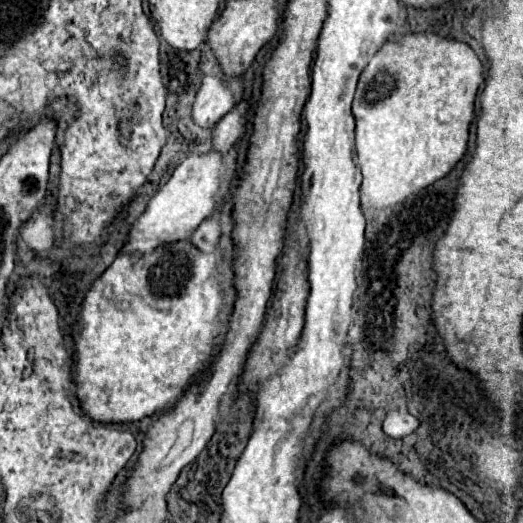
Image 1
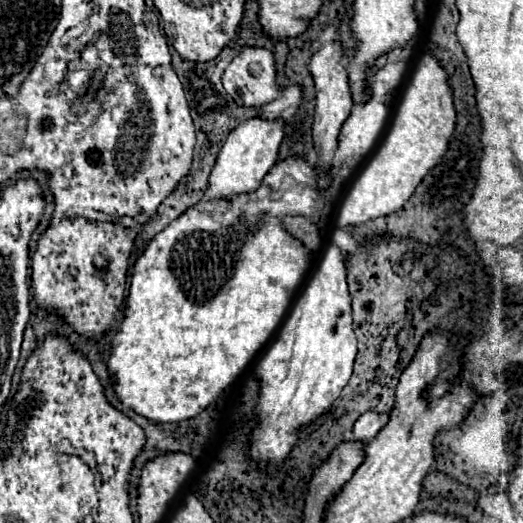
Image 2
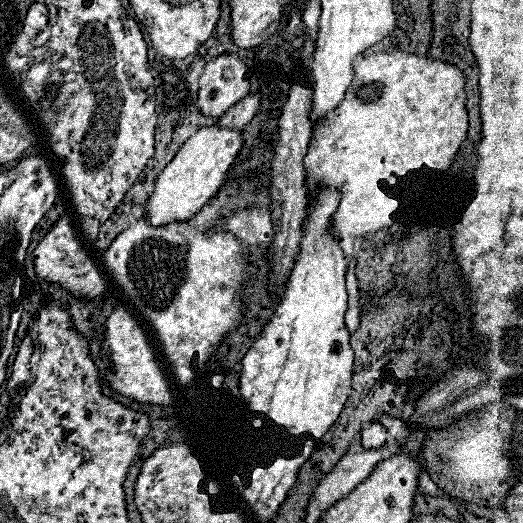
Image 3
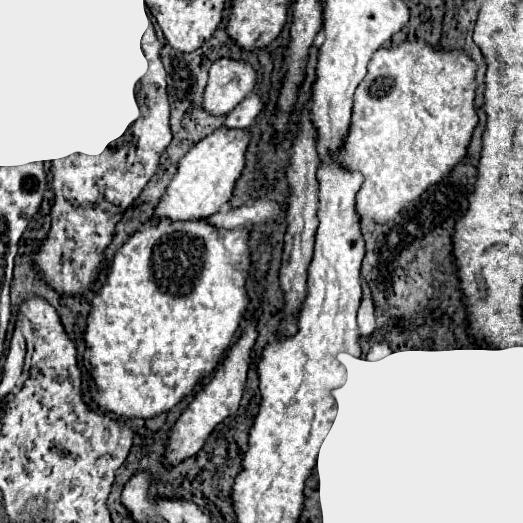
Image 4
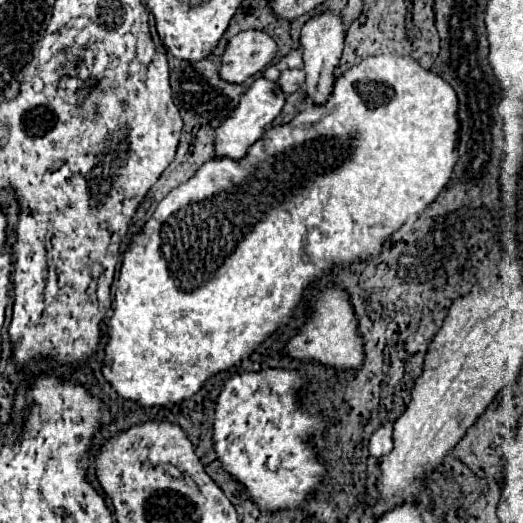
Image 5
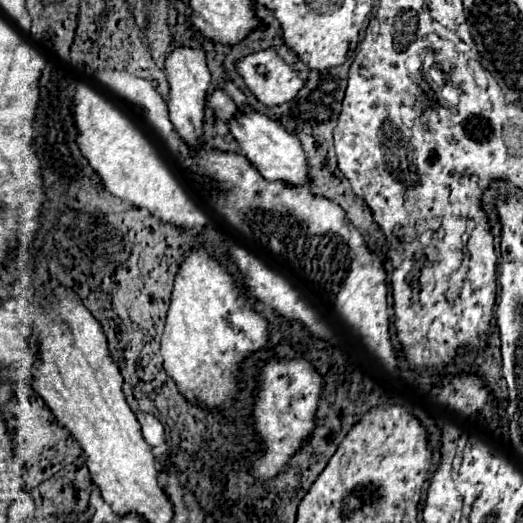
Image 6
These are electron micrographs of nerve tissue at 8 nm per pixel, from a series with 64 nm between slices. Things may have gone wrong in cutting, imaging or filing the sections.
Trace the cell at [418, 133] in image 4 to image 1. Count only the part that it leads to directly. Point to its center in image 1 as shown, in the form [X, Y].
[413, 139]

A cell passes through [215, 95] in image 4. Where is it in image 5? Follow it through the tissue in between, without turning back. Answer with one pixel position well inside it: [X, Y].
[248, 53]

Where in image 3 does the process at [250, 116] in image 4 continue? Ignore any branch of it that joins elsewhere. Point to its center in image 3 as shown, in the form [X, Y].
[238, 117]

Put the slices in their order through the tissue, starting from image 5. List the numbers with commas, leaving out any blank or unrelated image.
5, 6, 2, 3, 4, 1

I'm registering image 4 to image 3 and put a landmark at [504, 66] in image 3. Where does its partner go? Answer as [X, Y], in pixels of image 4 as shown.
[510, 63]

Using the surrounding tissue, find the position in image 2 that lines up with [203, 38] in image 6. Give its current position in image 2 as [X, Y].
[317, 25]

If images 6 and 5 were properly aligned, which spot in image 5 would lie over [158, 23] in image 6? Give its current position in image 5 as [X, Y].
[348, 3]

